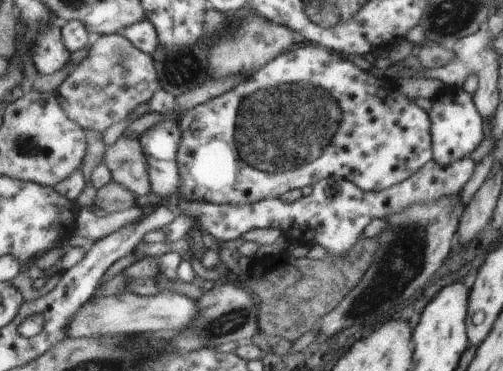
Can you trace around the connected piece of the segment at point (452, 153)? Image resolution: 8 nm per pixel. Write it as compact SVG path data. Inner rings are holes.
M461 87L453 88L447 94L444 90L432 100L428 116L430 120L432 159L442 166L451 164L467 154L481 142L483 138L483 120L477 108L471 104L471 96Z

